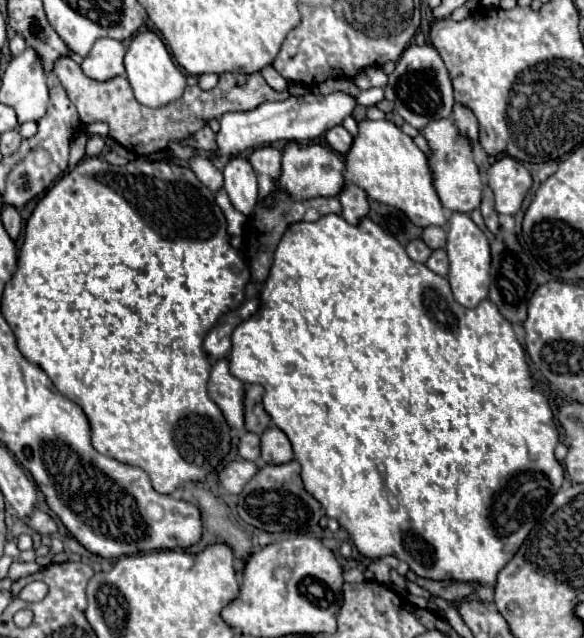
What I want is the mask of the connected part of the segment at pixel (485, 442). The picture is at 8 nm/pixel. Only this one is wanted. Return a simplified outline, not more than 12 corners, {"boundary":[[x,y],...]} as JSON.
{"boundary":[[285,229],[229,371],[365,557],[495,583],[565,473],[489,301]]}

